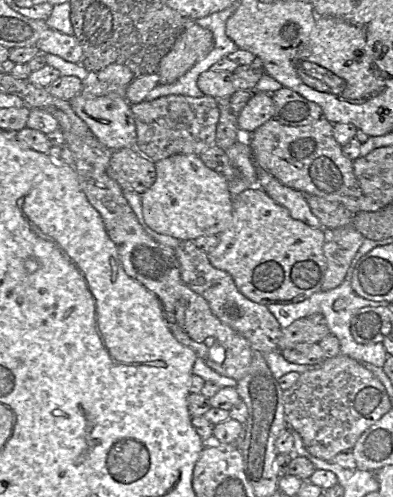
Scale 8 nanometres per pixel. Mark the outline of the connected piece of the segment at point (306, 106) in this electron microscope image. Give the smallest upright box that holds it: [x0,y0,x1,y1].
[272,87,323,126]

